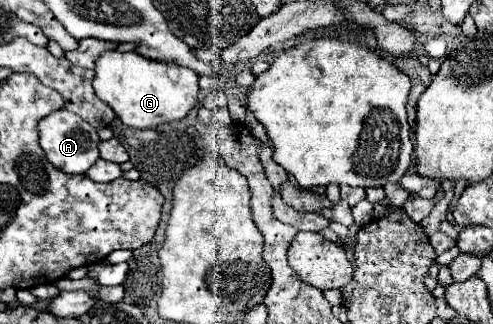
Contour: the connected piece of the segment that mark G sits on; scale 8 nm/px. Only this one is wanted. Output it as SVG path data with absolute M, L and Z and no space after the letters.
M105 51L95 63L95 93L115 115L135 129L149 129L161 123L183 119L197 103L199 75L193 69L177 67L177 63L157 63L135 51Z

